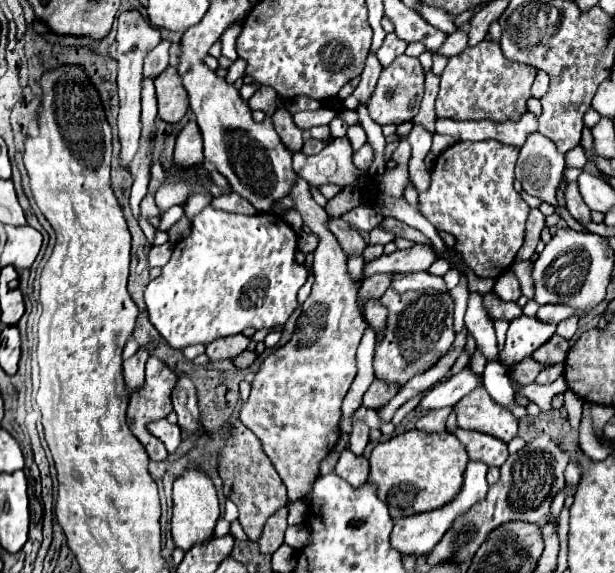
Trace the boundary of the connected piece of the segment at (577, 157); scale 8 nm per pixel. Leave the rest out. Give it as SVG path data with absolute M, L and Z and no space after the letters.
M575 146L573 150L569 150L569 152L565 154L565 162L567 162L569 168L579 168L579 170L583 170L583 168L585 168L585 162L587 162L585 152L583 152L583 146Z

